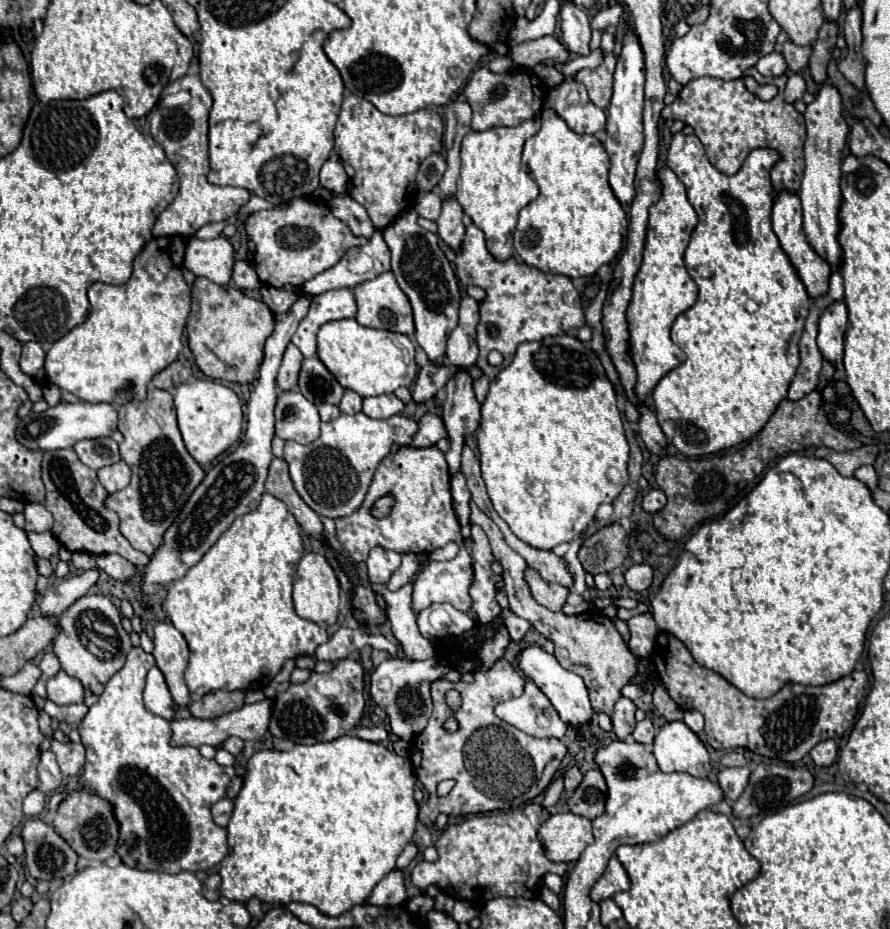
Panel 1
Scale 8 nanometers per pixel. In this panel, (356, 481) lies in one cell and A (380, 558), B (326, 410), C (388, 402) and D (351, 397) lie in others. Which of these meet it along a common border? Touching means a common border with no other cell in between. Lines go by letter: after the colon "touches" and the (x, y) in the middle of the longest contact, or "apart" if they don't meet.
A: apart
B: touches (332, 419)
C: touches (377, 418)
D: touches (351, 414)

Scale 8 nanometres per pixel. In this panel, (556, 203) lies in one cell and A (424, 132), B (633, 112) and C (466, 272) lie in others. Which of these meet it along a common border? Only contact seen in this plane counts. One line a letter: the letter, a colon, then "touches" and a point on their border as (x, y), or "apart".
A: apart
B: touches (608, 176)
C: touches (542, 271)

